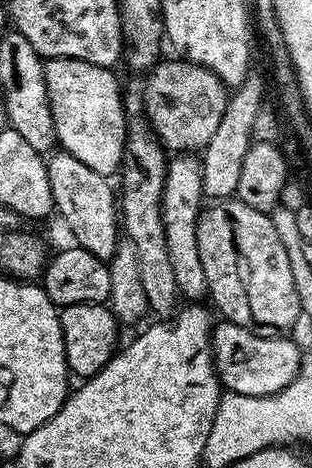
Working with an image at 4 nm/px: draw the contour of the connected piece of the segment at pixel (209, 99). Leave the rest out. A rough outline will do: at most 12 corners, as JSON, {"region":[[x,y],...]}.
{"region":[[182,57],[146,72],[143,108],[171,153],[213,141],[229,98]]}

